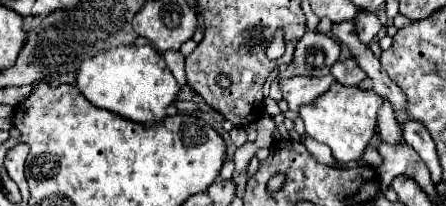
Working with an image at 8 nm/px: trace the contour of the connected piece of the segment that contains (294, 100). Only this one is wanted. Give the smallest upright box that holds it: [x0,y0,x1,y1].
[280,75,334,113]

